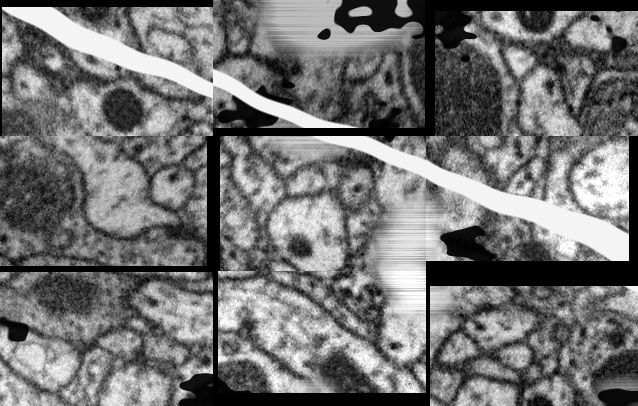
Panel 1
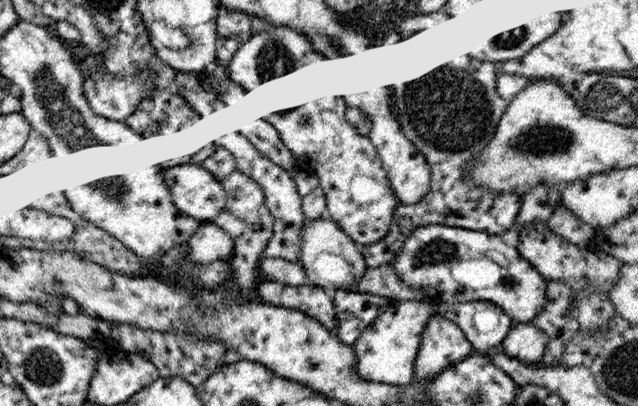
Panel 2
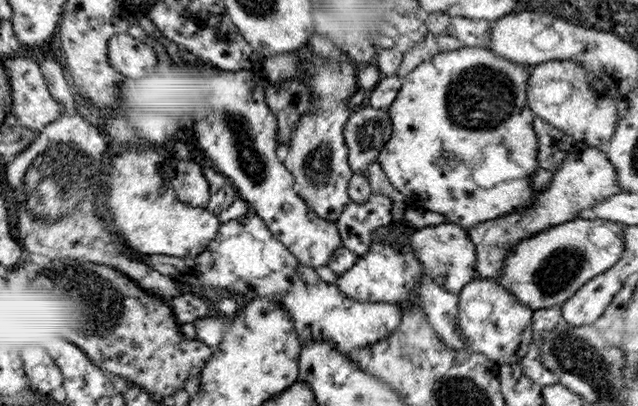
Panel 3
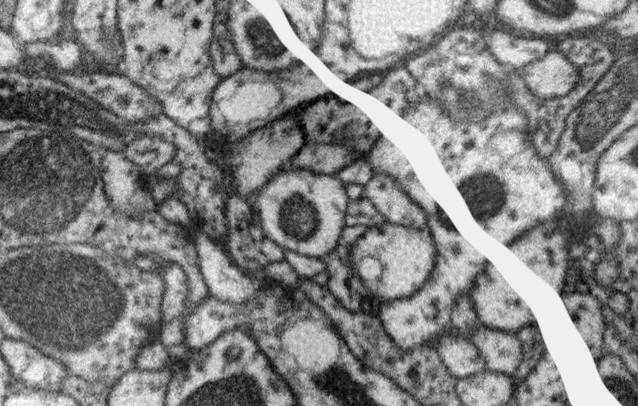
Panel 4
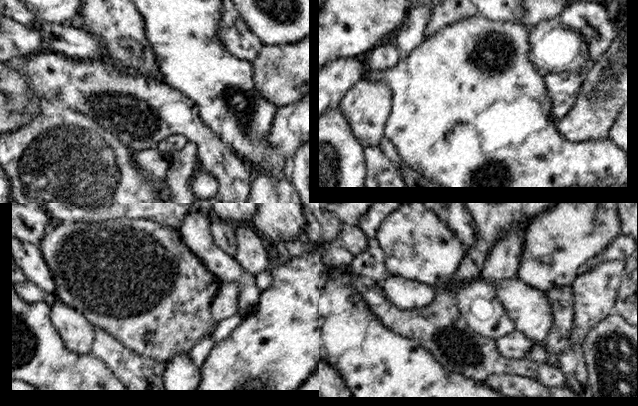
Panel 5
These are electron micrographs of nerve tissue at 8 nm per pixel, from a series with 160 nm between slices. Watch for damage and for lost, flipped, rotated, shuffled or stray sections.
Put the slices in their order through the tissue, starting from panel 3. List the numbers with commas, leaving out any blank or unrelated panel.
3, 5, 4, 1, 2

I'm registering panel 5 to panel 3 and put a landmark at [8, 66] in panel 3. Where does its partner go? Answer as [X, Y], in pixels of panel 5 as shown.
[21, 61]

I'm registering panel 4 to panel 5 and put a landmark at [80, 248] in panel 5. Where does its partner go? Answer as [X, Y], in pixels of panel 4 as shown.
[25, 280]

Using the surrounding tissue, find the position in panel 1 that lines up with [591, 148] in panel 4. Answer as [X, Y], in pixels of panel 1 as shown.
[574, 158]

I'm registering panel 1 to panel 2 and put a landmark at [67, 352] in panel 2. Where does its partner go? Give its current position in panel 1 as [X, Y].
[53, 341]

